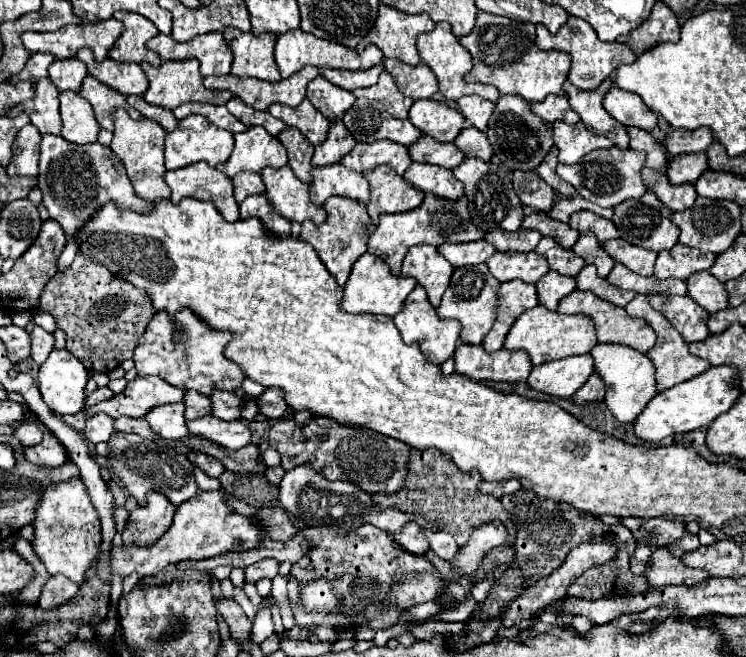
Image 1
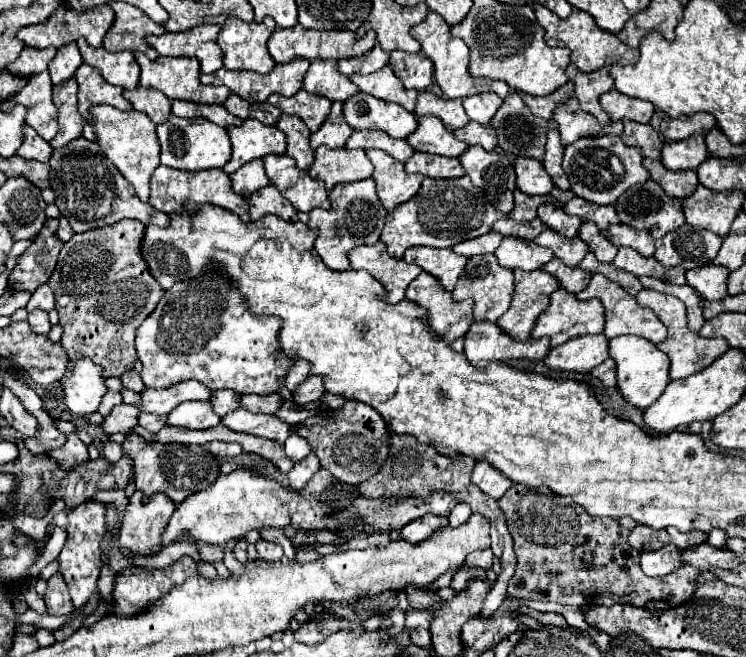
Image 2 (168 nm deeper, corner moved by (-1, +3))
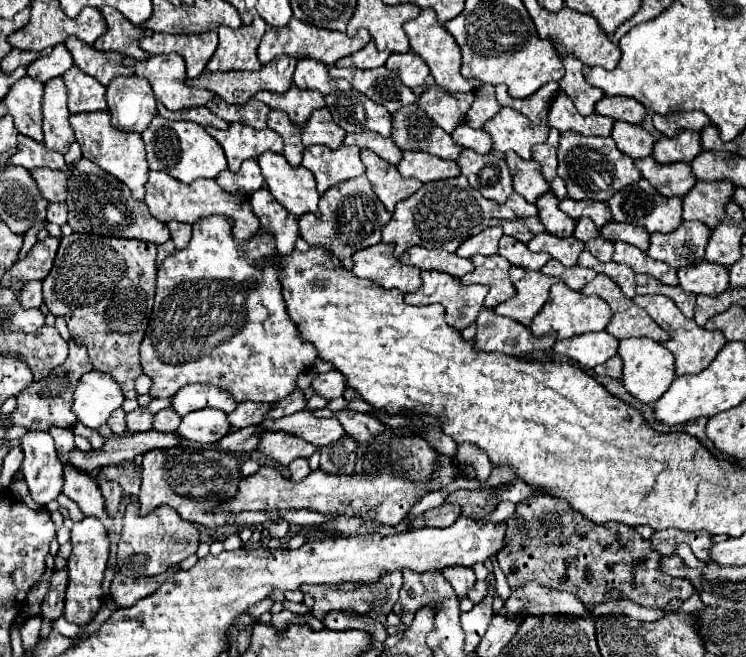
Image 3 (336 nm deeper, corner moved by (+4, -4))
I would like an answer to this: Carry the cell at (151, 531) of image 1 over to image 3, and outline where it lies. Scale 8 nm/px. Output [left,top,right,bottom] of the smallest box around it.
[117,502,199,578]

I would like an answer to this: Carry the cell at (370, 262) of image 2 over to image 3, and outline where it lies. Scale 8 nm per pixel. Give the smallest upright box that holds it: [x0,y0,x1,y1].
[353,244,421,294]

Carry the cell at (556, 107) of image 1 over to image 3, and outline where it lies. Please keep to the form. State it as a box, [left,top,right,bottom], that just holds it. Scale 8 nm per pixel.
[495,82,559,124]

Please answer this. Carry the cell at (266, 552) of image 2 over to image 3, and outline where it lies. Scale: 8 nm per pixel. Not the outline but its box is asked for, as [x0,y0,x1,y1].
[267,520,289,538]

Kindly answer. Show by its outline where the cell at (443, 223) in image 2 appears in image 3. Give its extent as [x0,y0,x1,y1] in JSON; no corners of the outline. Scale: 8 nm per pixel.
[381,176,537,256]

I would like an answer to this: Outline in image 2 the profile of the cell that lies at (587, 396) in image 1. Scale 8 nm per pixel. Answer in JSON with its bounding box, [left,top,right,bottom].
[592,357,616,387]

